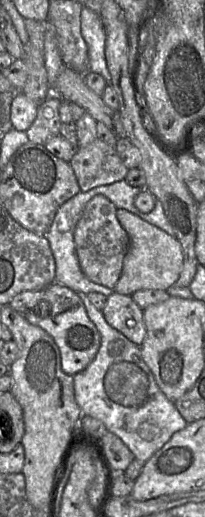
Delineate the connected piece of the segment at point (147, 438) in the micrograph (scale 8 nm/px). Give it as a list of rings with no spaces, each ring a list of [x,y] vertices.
[[[77,292],[90,320],[101,335],[100,348],[93,361],[73,376],[74,395],[83,417],[91,416],[104,423],[133,453],[134,458],[147,462],[167,443],[173,434],[188,423],[158,387],[154,375],[144,362],[141,347],[110,326],[101,310],[90,302],[88,295]]]

